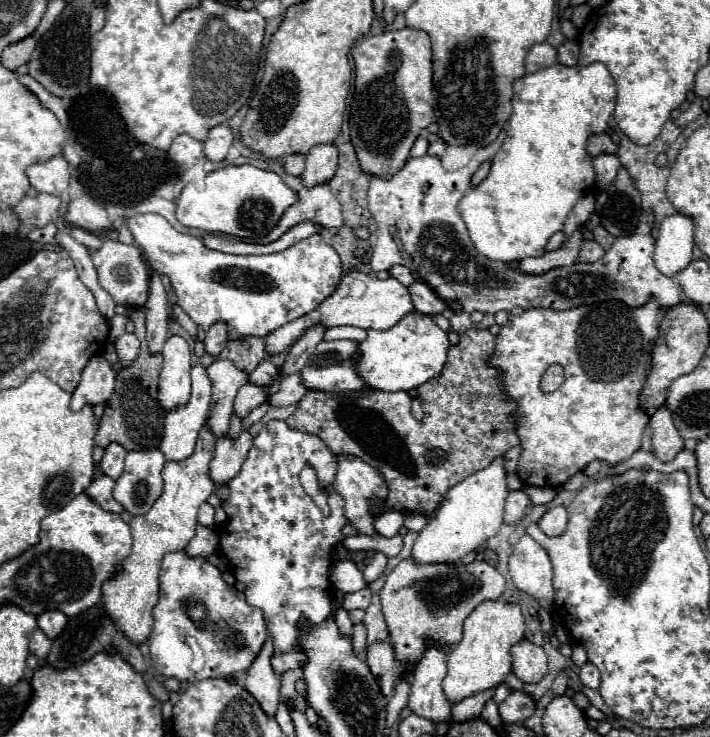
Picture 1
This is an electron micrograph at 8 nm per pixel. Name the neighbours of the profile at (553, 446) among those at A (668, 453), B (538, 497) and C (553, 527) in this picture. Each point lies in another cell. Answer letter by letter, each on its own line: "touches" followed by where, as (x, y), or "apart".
A: touches (648, 424)
B: touches (539, 485)
C: apart

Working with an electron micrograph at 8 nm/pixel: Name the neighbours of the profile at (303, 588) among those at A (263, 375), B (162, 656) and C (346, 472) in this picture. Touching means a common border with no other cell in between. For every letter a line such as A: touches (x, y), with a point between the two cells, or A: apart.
A: apart
B: touches (259, 610)
C: touches (338, 491)

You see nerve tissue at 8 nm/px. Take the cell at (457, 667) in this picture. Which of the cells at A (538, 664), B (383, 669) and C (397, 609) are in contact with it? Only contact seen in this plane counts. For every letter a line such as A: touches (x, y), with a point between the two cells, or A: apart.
A: touches (510, 652)
B: apart
C: touches (469, 615)

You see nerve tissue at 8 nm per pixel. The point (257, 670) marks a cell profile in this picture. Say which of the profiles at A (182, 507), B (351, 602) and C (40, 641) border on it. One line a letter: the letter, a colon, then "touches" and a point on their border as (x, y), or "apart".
A: apart
B: apart
C: apart

